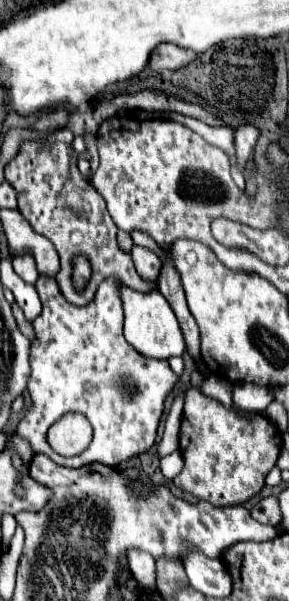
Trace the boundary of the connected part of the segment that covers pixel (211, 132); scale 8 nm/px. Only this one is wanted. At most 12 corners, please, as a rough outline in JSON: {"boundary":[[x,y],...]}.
{"boundary":[[165,112],[173,122],[181,122],[201,134],[209,144],[225,150],[231,166],[237,166],[235,132],[215,128],[201,120],[177,112]]}

